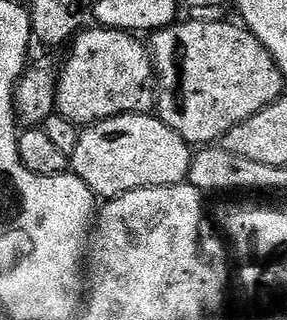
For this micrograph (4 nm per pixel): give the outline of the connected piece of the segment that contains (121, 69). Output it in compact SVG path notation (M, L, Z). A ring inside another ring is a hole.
M93 27L79 32L69 45L70 57L61 65L58 78L57 115L77 126L89 126L113 116L127 116L129 112L153 113L156 73L149 47L129 32Z

